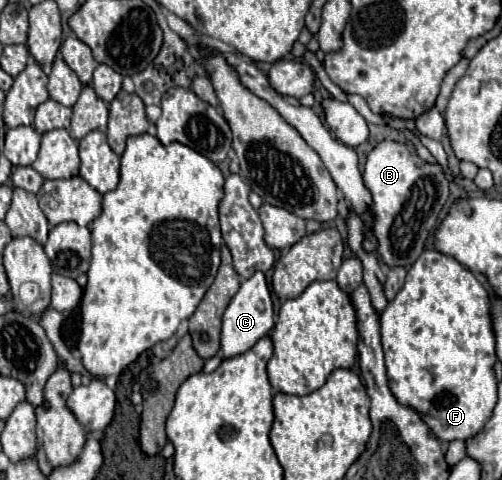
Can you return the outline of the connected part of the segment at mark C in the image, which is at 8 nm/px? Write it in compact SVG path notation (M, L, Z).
M254 272L252 278L244 280L240 284L240 290L228 304L224 312L224 324L222 324L222 352L226 358L232 358L236 354L242 354L250 350L262 336L266 336L274 326L274 308L270 298L270 288L266 282L264 272Z

